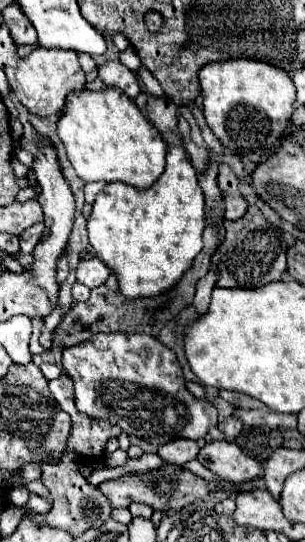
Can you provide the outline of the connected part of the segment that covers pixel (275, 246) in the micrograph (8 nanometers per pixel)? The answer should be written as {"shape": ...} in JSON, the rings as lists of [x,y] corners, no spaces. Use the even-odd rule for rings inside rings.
{"shape":[[[249,207],[247,213],[239,221],[223,221],[225,227],[225,241],[211,257],[211,265],[217,267],[217,287],[227,289],[253,289],[263,287],[267,283],[279,281],[287,269],[285,253],[287,243],[279,227],[267,221],[257,207]]]}

